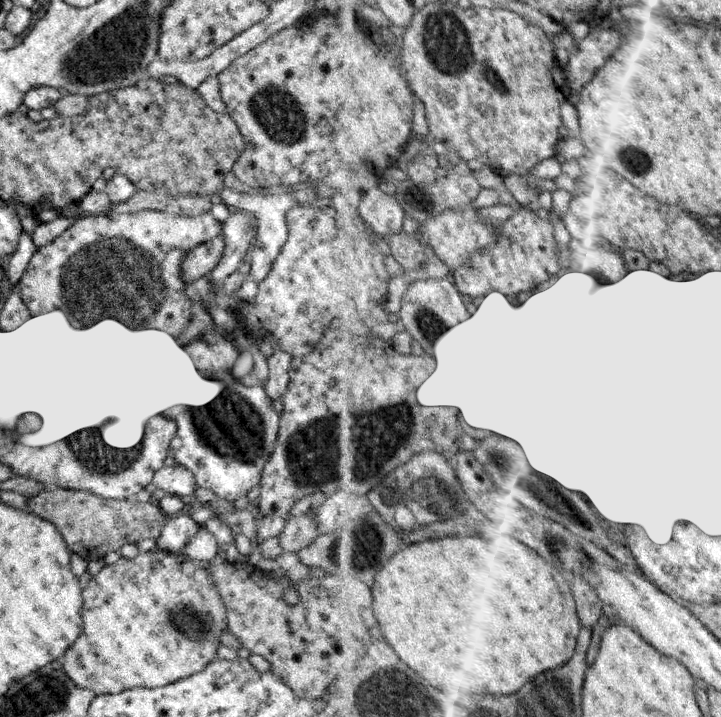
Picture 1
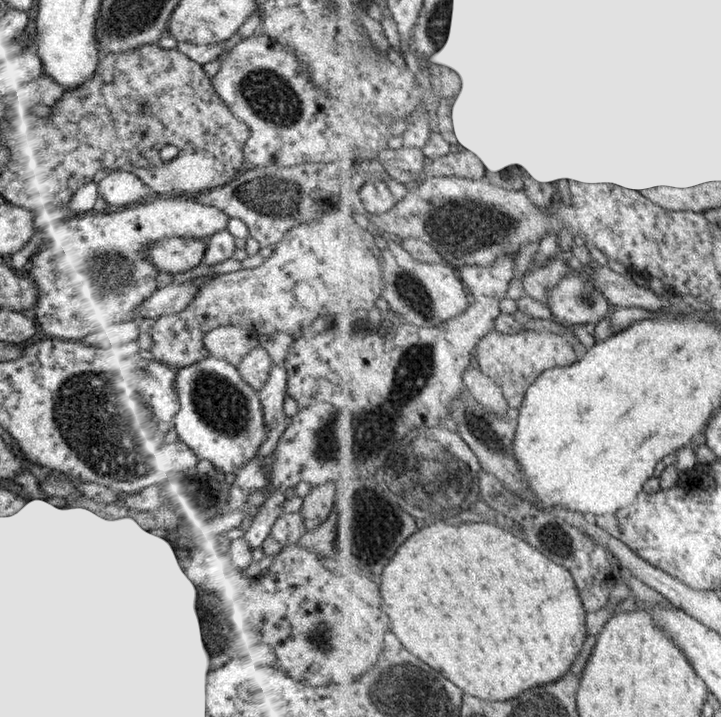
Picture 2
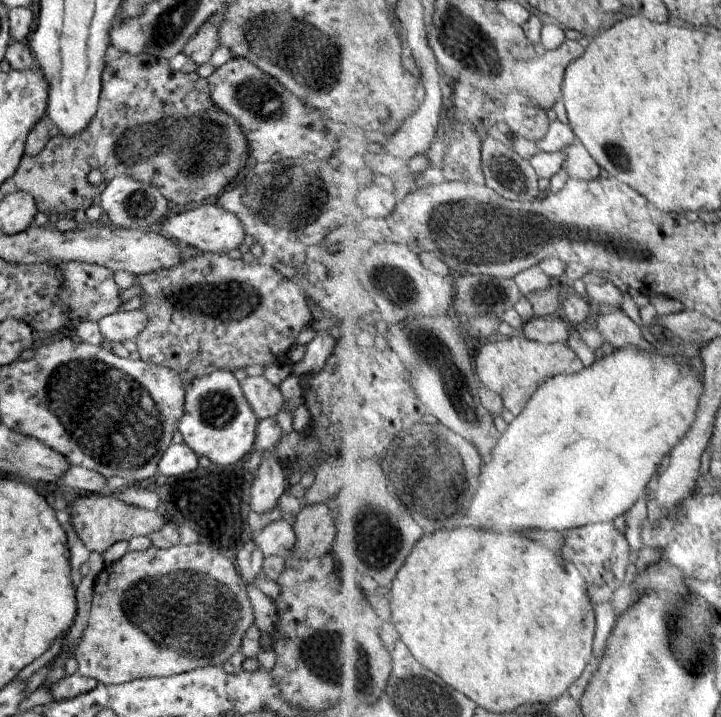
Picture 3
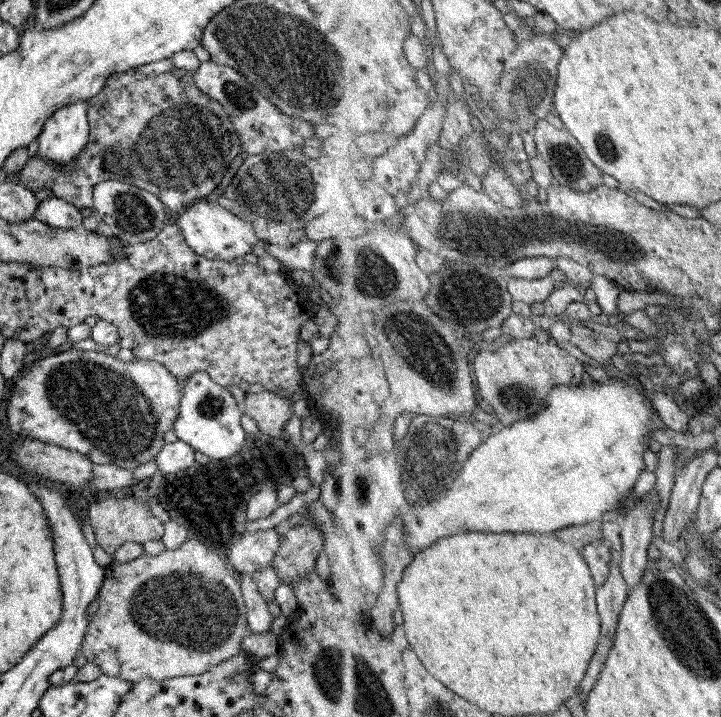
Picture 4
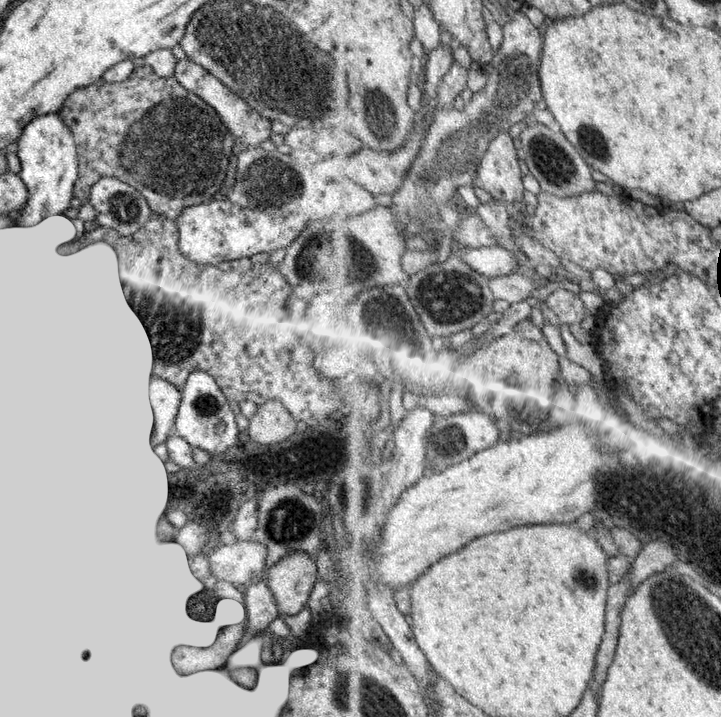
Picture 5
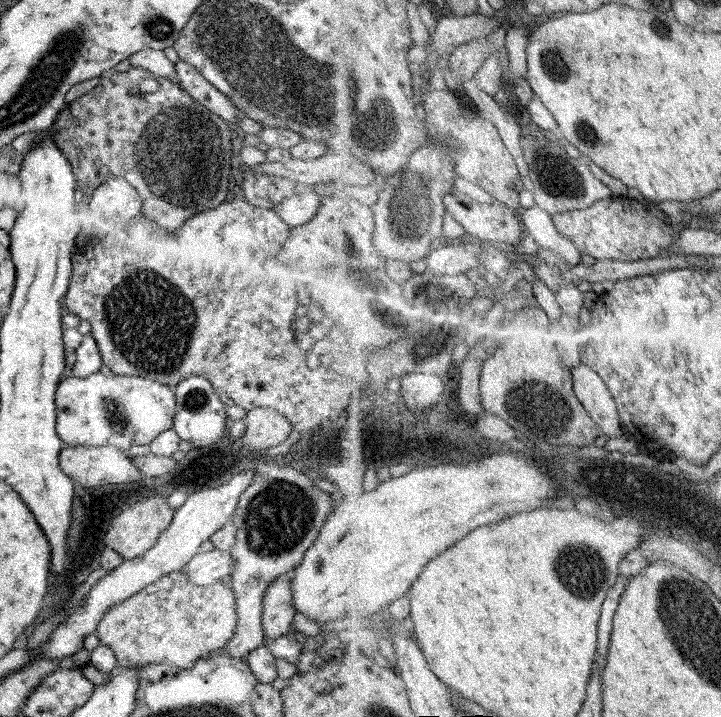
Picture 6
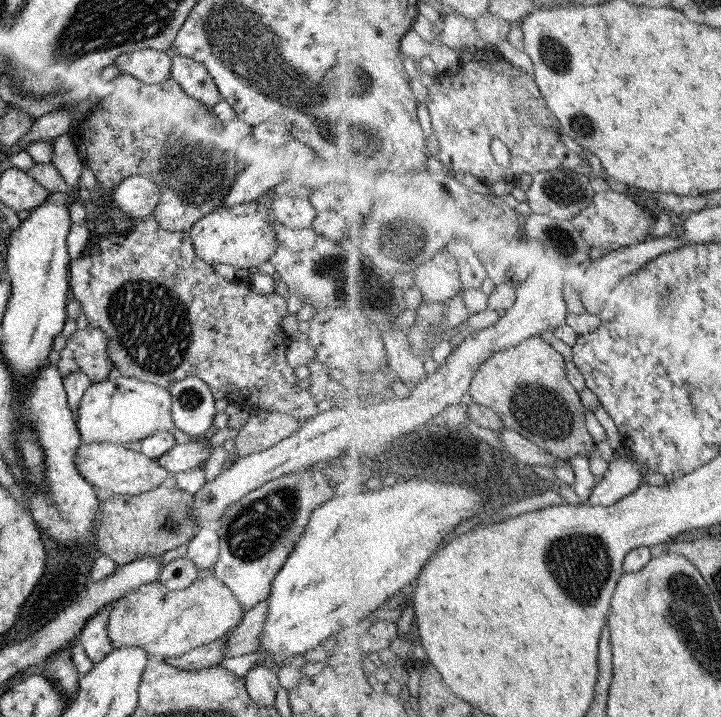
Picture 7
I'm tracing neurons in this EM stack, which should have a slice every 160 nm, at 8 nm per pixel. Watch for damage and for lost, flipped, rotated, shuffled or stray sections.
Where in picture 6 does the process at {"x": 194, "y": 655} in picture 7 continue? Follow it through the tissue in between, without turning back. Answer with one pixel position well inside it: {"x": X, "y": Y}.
{"x": 278, "y": 517}

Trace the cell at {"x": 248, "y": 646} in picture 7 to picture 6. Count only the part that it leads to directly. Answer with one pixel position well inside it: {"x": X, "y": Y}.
{"x": 277, "y": 616}

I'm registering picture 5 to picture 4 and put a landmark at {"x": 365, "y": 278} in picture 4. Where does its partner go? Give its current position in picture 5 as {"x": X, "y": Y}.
{"x": 358, "y": 275}

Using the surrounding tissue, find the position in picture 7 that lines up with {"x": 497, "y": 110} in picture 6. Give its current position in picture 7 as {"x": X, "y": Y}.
{"x": 499, "y": 109}

